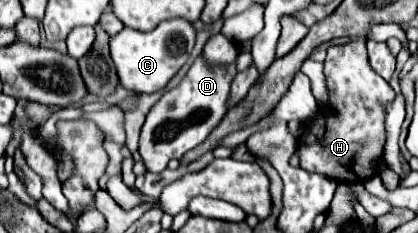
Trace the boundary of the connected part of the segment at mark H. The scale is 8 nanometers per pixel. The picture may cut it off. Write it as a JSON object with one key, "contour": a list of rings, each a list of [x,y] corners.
{"contour":[[[361,38],[327,48],[325,76],[335,110],[321,110],[301,136],[297,148],[301,168],[305,168],[307,172],[325,174],[333,180],[361,182],[373,176],[377,164],[375,160],[379,160],[379,154],[383,154],[383,106],[395,98],[395,92],[389,82],[385,82],[379,74],[375,74],[375,70],[371,70],[371,64],[367,62],[365,40]]]}

